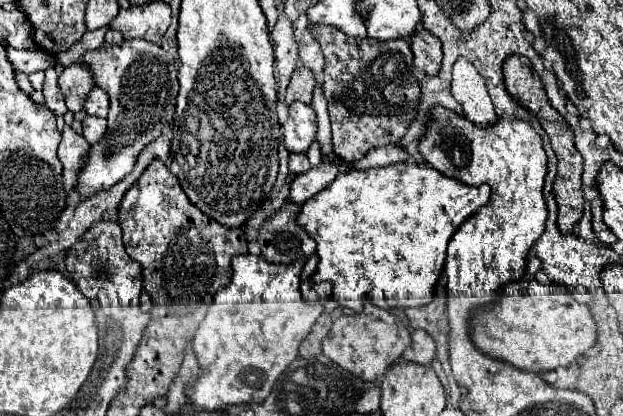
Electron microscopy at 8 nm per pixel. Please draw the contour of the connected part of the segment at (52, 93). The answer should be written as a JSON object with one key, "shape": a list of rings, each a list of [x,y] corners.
{"shape":[[[55,67],[45,71],[45,83],[43,83],[43,95],[45,95],[45,105],[55,113],[55,115],[65,115],[65,99],[61,97],[61,89],[57,85],[57,71]]]}

